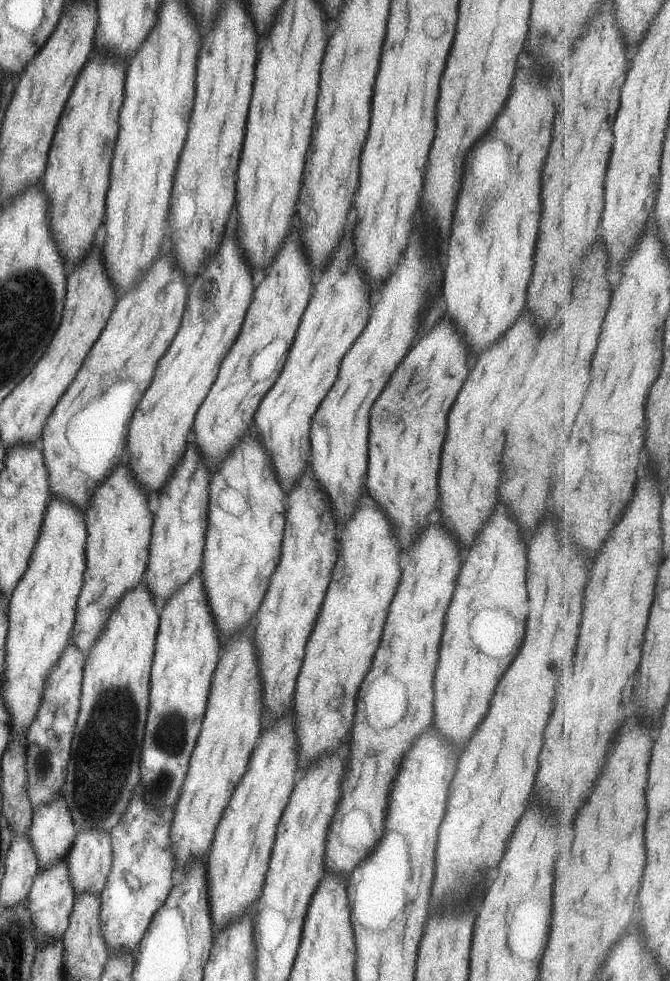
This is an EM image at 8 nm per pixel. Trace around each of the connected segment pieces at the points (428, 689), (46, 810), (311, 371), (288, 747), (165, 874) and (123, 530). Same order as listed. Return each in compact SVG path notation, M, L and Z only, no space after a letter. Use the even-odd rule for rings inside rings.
M437 522L437 526L429 524L417 538L417 542L409 548L409 564L401 570L401 578L399 578L399 586L397 586L397 592L389 604L389 610L387 610L387 618L385 618L385 626L383 626L383 636L381 636L381 642L379 642L379 648L377 652L373 654L373 664L369 668L369 672L365 674L359 690L357 690L357 700L355 700L355 720L353 720L353 726L351 726L351 738L349 738L349 746L346 748L345 753L345 768L340 780L341 796L337 801L335 812L331 815L329 826L327 827L327 834L324 844L324 864L326 870L330 872L339 872L341 876L349 876L351 871L357 866L360 860L363 860L369 852L369 848L375 846L375 842L381 838L381 830L383 830L383 816L385 816L385 808L387 808L387 797L390 793L392 782L395 780L398 768L400 767L401 759L406 751L411 748L414 740L425 730L432 722L433 712L433 699L434 692L432 689L432 678L436 669L438 659L438 646L440 643L440 634L444 625L444 616L451 600L451 594L453 594L453 582L455 582L455 576L457 576L457 570L459 570L459 552L457 552L457 546L451 538L451 534ZM353 810L363 810L367 816L353 816Z
M60 792L53 802L33 807L32 821L27 829L39 871L65 858L77 828Z
M345 232L339 248L335 250L333 258L325 266L323 274L319 276L317 284L313 286L313 294L300 318L300 323L287 353L283 368L280 370L274 385L263 395L253 417L253 428L256 438L266 448L270 455L272 470L277 480L288 480L292 483L303 474L307 464L307 454L310 450L310 422L313 413L321 399L327 394L329 387L333 384L338 373L339 361L343 358L344 352L355 342L355 339L367 318L369 318L369 294L365 278L359 274L357 266L353 264L353 246L351 246L351 232ZM343 258L347 258L347 268L343 270Z
M286 711L271 727L261 728L260 736L261 742L250 754L246 771L234 786L205 856L208 915L213 934L255 907L262 893L277 823L299 775L291 712Z
M139 782L132 790L123 816L109 832L112 861L98 894L100 934L107 956L135 955L136 946L143 938L153 913L163 904L175 882L172 878L174 854L169 840L173 808L163 807L155 811L140 797L141 791Z
M120 463L116 466L116 469L104 479L102 483L96 486L94 493L90 496L88 507L86 508L85 512L83 512L87 533L85 547L86 567L83 573L82 585L76 600L74 623L72 629L70 630L70 641L75 645L75 648L77 648L77 650L80 650L84 654L84 656L92 647L92 643L96 641L96 637L104 631L104 627L106 626L106 622L108 621L109 615L111 614L111 611L116 607L116 604L119 602L119 599L127 591L130 591L133 587L136 587L139 583L143 582L143 576L148 561L150 528L152 525L152 515L147 509L147 495L148 494L142 490L142 487L138 484L134 476L130 474L130 471L128 470L128 465L125 464L125 466L123 466L123 464Z

